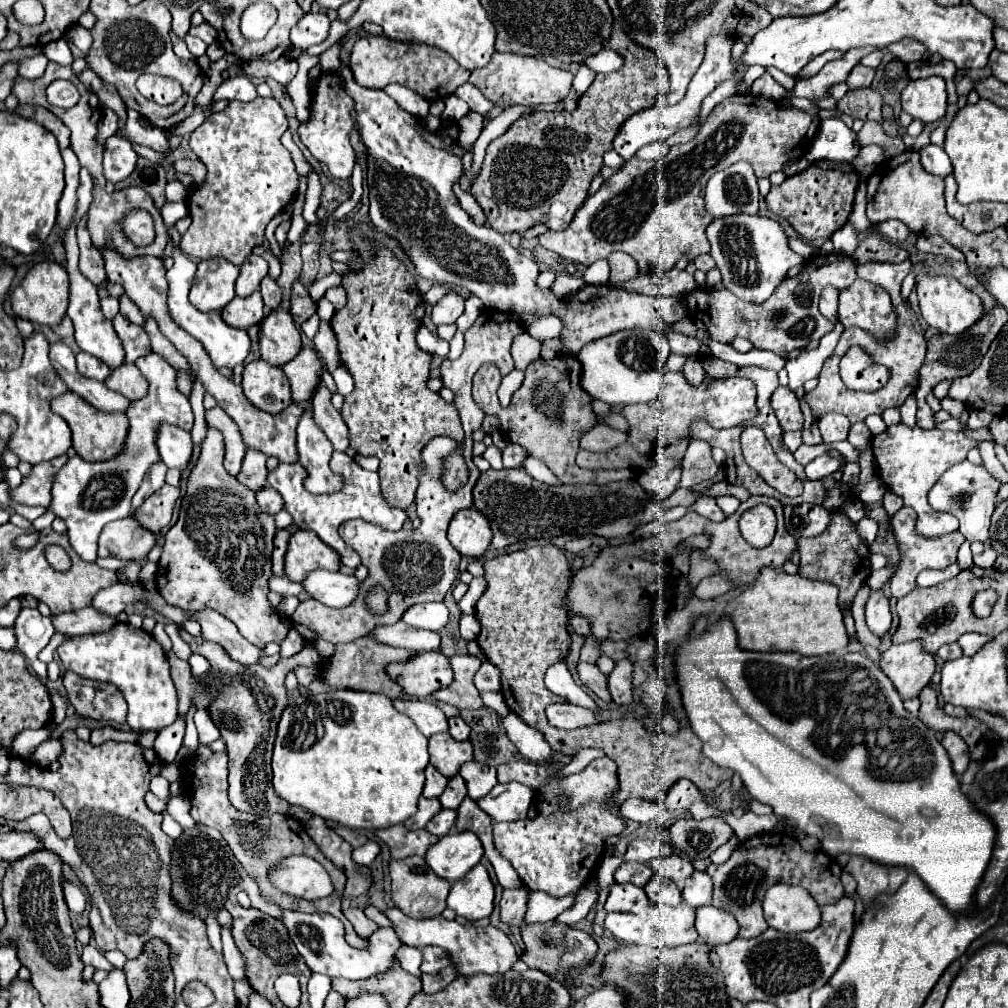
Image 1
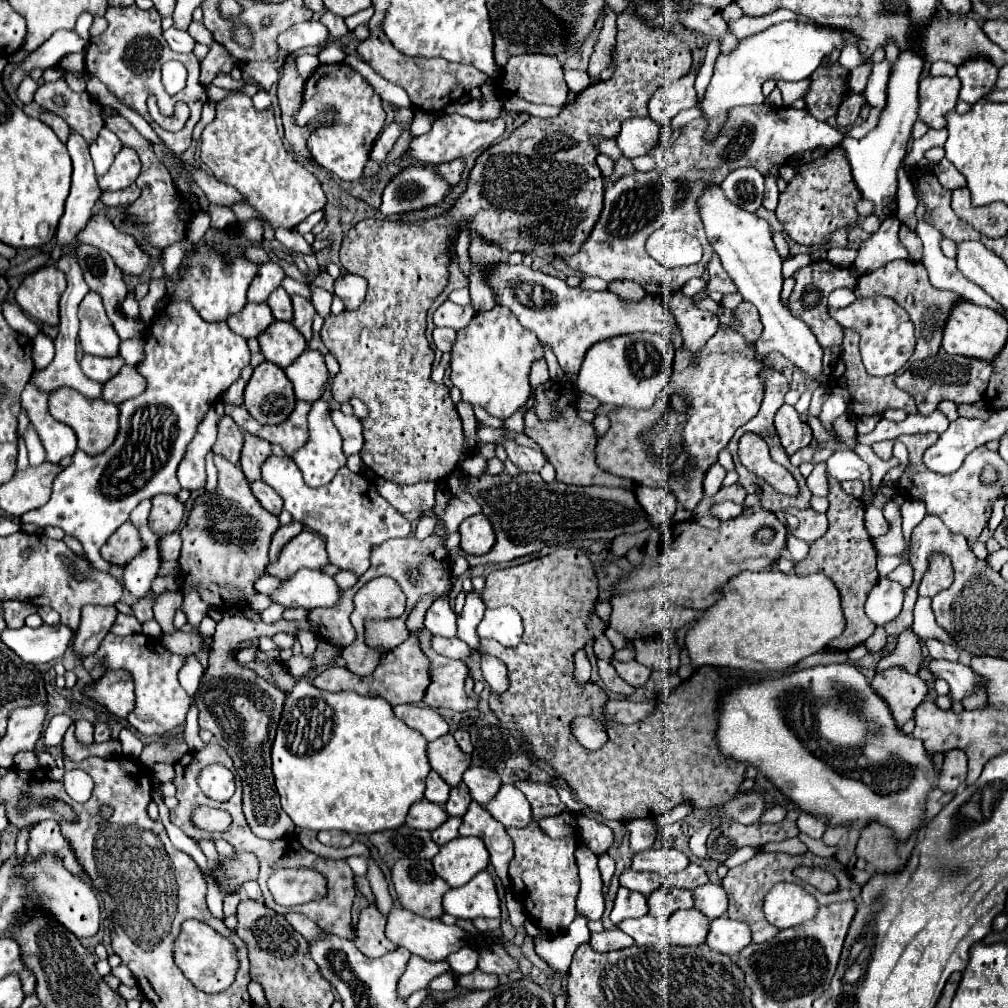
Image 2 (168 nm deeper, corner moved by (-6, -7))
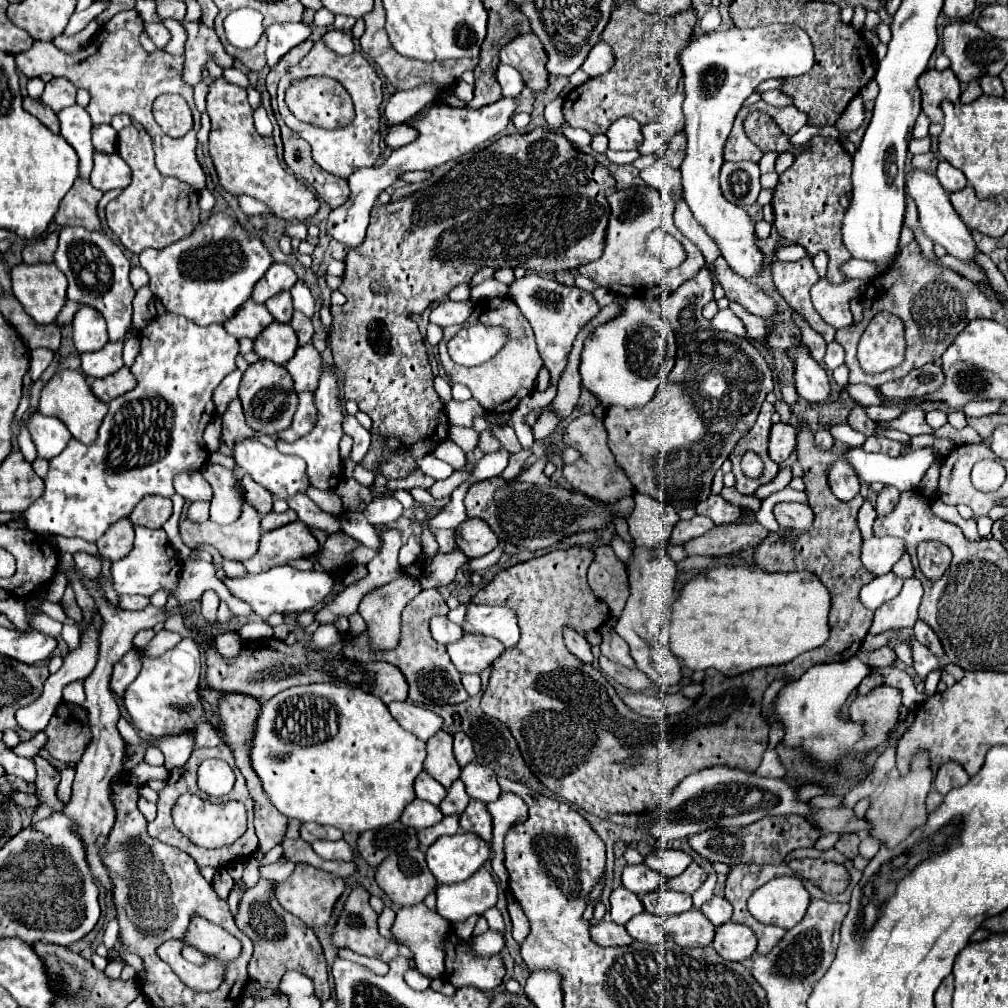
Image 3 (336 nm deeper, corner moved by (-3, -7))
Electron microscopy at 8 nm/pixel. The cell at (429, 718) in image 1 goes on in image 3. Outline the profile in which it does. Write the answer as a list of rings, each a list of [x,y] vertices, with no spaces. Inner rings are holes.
[[[390,702],[388,710],[402,728],[416,734],[424,742],[442,728],[442,718],[422,706],[410,702]]]

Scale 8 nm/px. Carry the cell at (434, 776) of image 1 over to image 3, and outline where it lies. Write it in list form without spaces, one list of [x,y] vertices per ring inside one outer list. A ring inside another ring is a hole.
[[[420,772],[416,776],[416,796],[420,800],[426,800],[438,806],[446,796],[446,788],[440,782],[436,782],[432,776],[428,776],[426,772]]]

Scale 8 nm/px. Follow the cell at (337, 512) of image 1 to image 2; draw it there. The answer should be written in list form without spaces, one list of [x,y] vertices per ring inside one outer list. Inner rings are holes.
[[[271,454],[263,462],[261,480],[283,498],[285,510],[291,512],[293,520],[299,520],[307,530],[317,532],[325,540],[329,562],[341,570],[351,570],[357,576],[365,574],[371,566],[371,548],[391,538],[409,536],[411,532],[409,522],[375,492],[373,484],[367,484],[367,488],[361,490],[355,482],[351,482],[351,472],[347,466],[339,468],[331,484],[325,484],[323,488],[309,488],[289,456],[279,458]]]

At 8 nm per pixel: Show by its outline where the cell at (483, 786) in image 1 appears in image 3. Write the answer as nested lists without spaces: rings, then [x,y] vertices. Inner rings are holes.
[[[470,762],[462,768],[462,782],[466,784],[466,792],[474,800],[482,802],[494,802],[500,796],[500,786],[496,782],[496,772],[490,768],[484,768],[482,764]]]

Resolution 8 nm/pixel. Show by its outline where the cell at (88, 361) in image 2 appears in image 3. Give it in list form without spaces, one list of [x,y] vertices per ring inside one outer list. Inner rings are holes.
[[[132,326],[130,332],[128,332],[128,336],[124,340],[108,342],[98,352],[84,352],[84,354],[80,354],[84,376],[88,376],[90,380],[94,380],[94,378],[106,378],[106,376],[114,374],[118,368],[122,368],[124,366],[124,362],[122,362],[122,346],[124,346],[124,342],[128,338],[134,338],[134,336],[136,336],[136,330]]]

